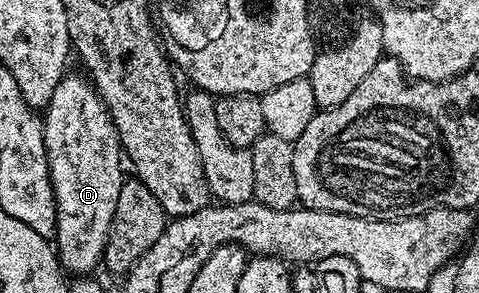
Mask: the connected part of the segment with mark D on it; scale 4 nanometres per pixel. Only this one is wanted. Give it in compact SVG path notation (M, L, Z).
M63 76L56 91L52 91L52 99L44 110L42 127L58 216L52 241L67 274L90 275L103 260L112 215L116 215L116 199L120 199L124 180L124 150L118 142L110 112L93 84L85 76L70 76Z

